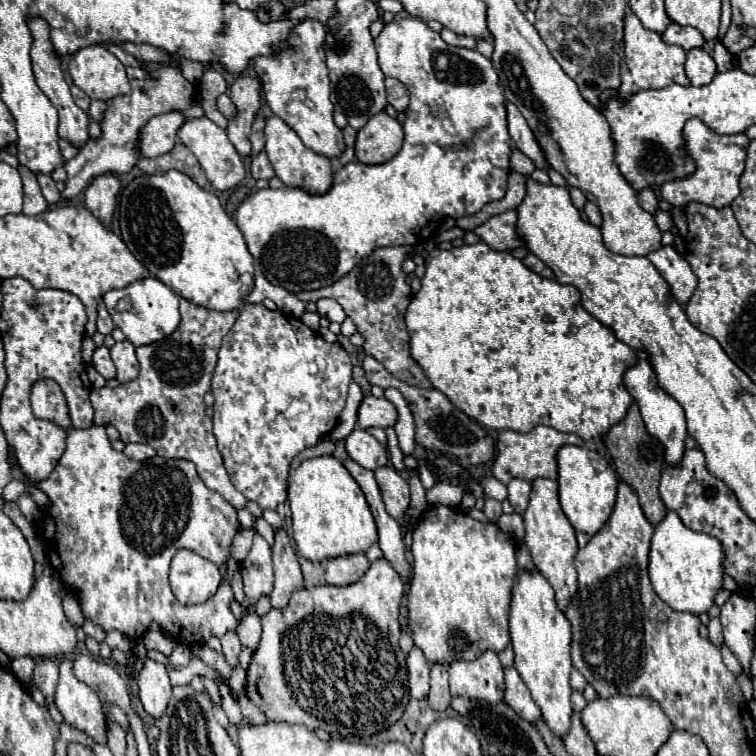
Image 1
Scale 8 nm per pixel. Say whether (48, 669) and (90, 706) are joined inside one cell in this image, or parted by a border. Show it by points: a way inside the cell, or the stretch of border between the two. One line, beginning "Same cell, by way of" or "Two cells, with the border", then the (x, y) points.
Two cells, with the border (58, 660), (59, 680), (56, 687), (54, 702), (59, 712), (62, 713), (65, 723)

